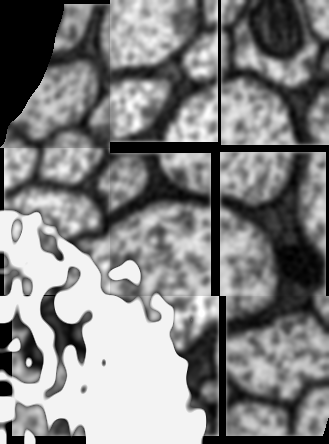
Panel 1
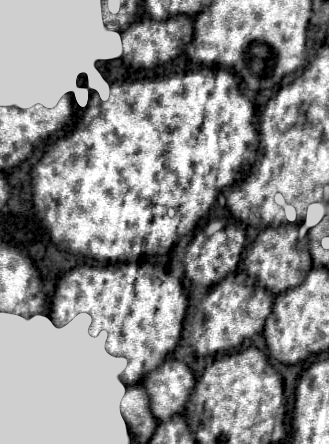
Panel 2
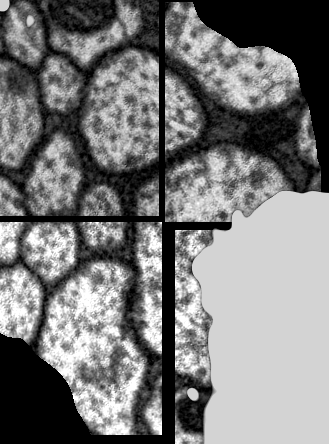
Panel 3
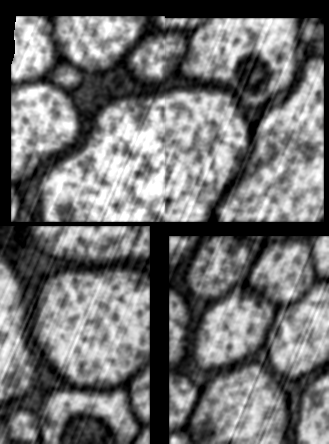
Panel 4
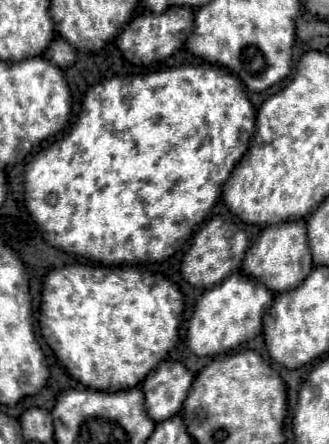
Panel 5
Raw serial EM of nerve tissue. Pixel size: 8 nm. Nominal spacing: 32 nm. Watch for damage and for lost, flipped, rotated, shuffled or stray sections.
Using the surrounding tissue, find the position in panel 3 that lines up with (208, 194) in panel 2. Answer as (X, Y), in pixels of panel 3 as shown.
(143, 262)

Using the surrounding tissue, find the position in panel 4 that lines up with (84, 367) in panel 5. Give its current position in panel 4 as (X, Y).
(70, 367)

